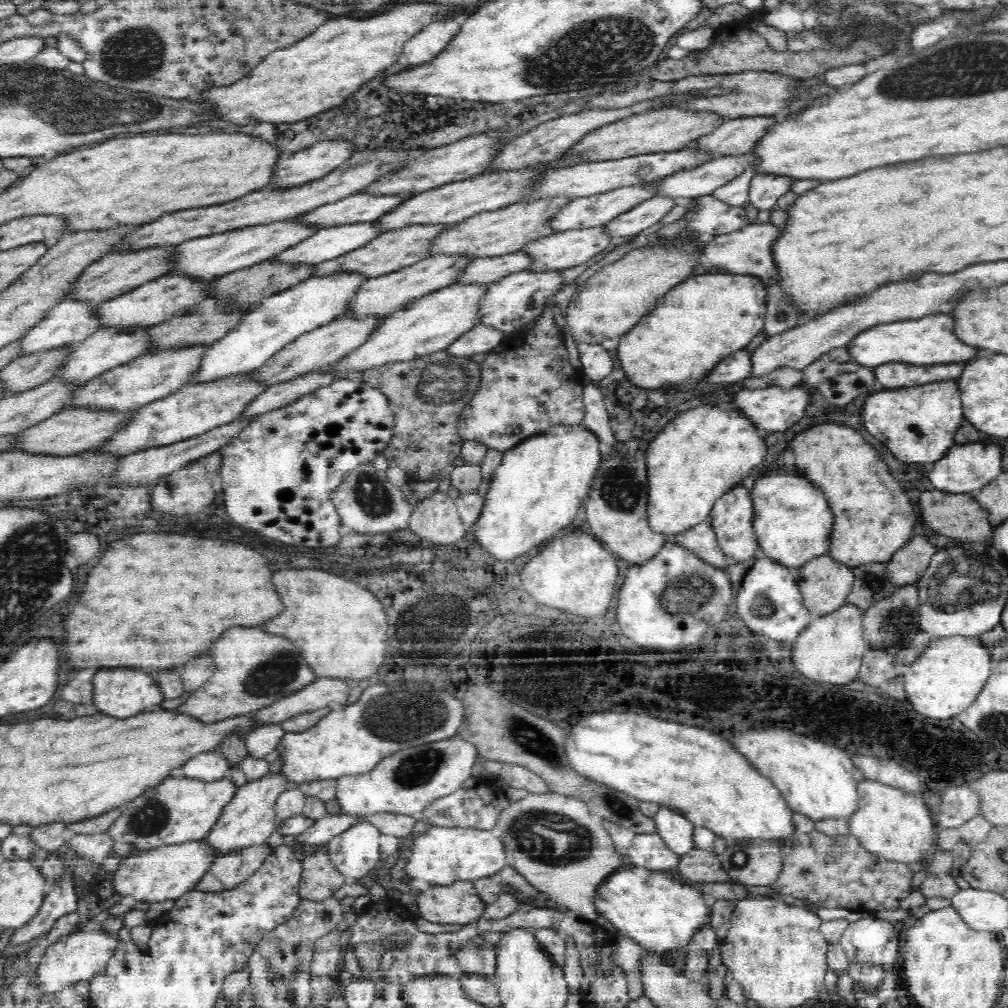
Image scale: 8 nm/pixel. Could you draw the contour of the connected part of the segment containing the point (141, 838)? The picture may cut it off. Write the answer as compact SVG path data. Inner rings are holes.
M229 774L212 782L187 777L166 778L160 786L125 804L122 814L106 831L112 837L110 854L124 860L139 851L188 842L189 839L204 839L215 828L220 814L238 791Z

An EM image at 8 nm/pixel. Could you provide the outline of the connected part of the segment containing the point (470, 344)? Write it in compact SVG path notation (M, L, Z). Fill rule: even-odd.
M478 323L468 333L462 334L458 340L445 349L448 355L472 356L480 352L488 352L505 340L505 333L490 325Z

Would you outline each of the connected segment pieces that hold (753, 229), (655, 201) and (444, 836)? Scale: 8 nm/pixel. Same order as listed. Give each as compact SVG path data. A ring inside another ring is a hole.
M756 222L730 234L707 238L705 239L706 248L703 249L703 254L699 258L700 268L706 262L710 262L710 266L714 268L728 268L728 273L755 277L766 288L772 285L779 286L782 275L779 273L778 263L775 262L774 246L784 232L786 231L771 223Z
M656 196L635 206L627 213L620 214L619 217L612 218L604 226L608 227L610 234L616 236L619 240L623 236L638 235L645 228L660 222L660 219L664 218L674 206L676 206L675 198Z
M432 827L417 838L404 866L408 876L430 885L449 885L456 881L475 881L499 873L511 861L503 844L488 830Z

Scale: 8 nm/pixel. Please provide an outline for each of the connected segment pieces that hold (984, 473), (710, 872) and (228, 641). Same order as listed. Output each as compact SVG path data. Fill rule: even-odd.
M964 443L954 445L928 472L932 488L950 493L975 493L1002 473L1002 448L998 444Z
M692 849L683 854L678 862L678 870L683 877L693 882L712 884L730 882L732 879L720 865L719 857L713 850Z
M234 626L226 630L214 644L214 660L216 672L176 708L178 714L188 714L212 725L212 722L230 717L254 714L260 707L268 706L317 679L316 673L304 662L299 648L282 636L266 634L262 628Z

